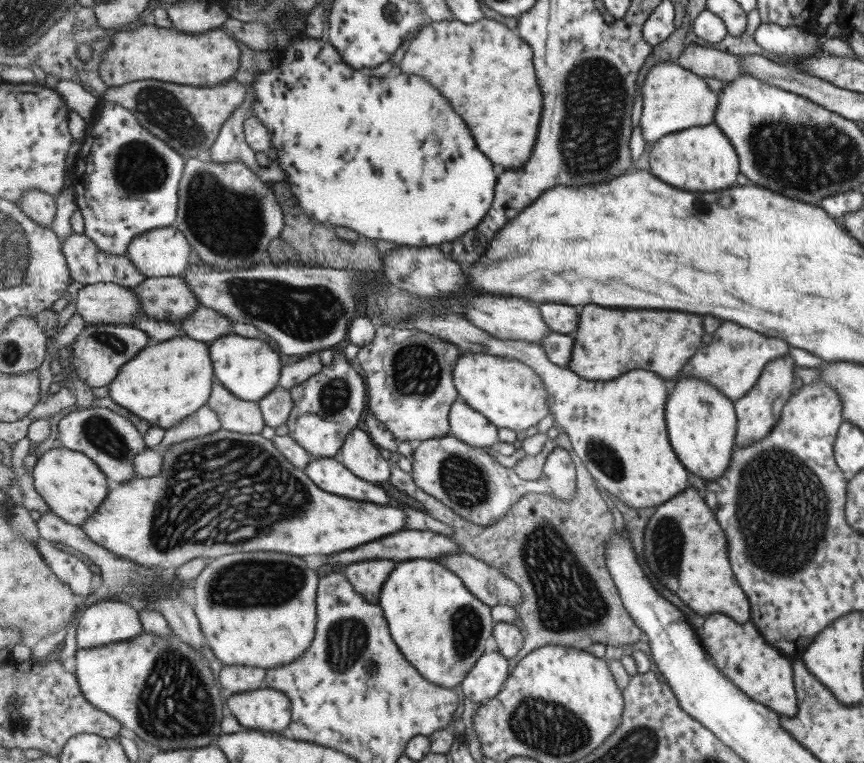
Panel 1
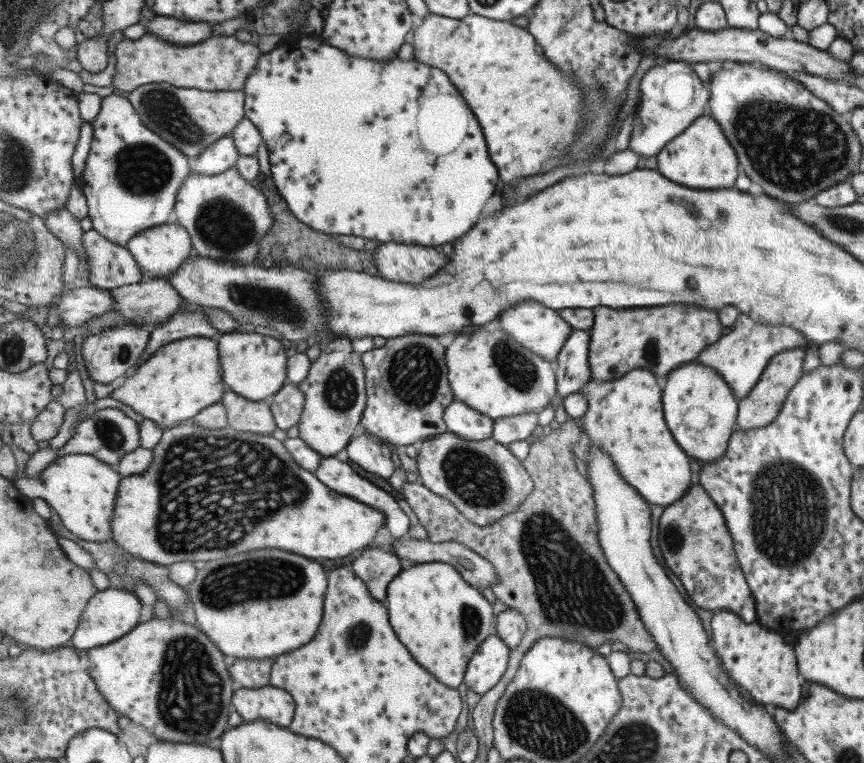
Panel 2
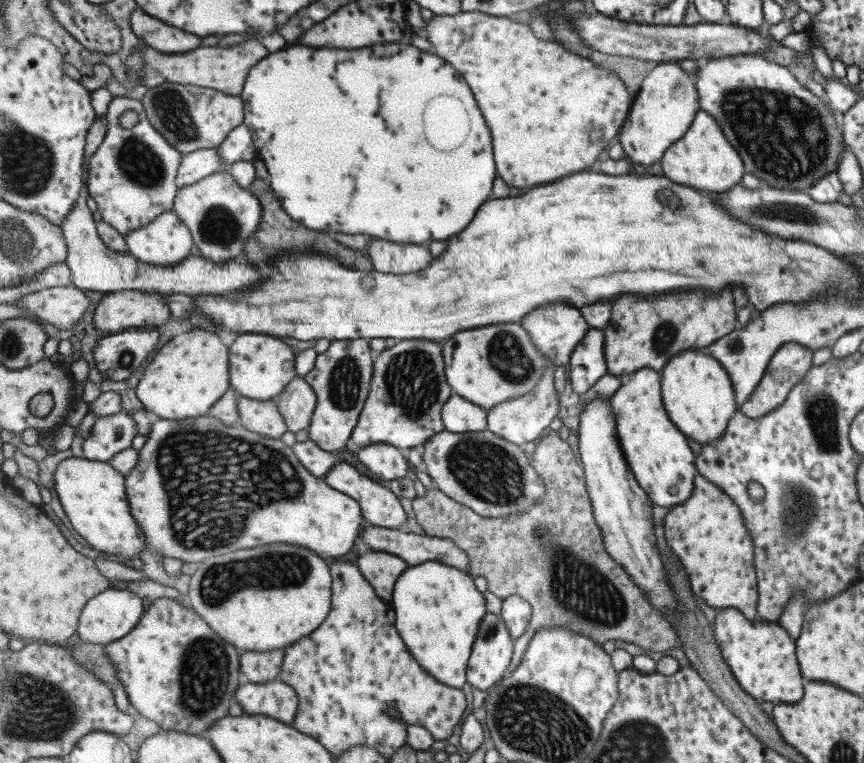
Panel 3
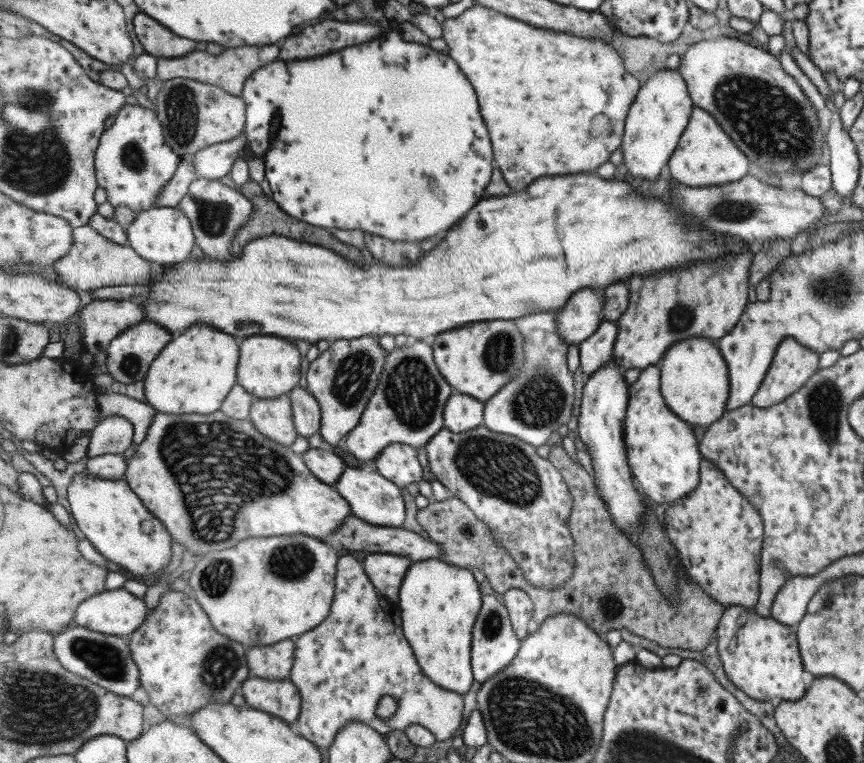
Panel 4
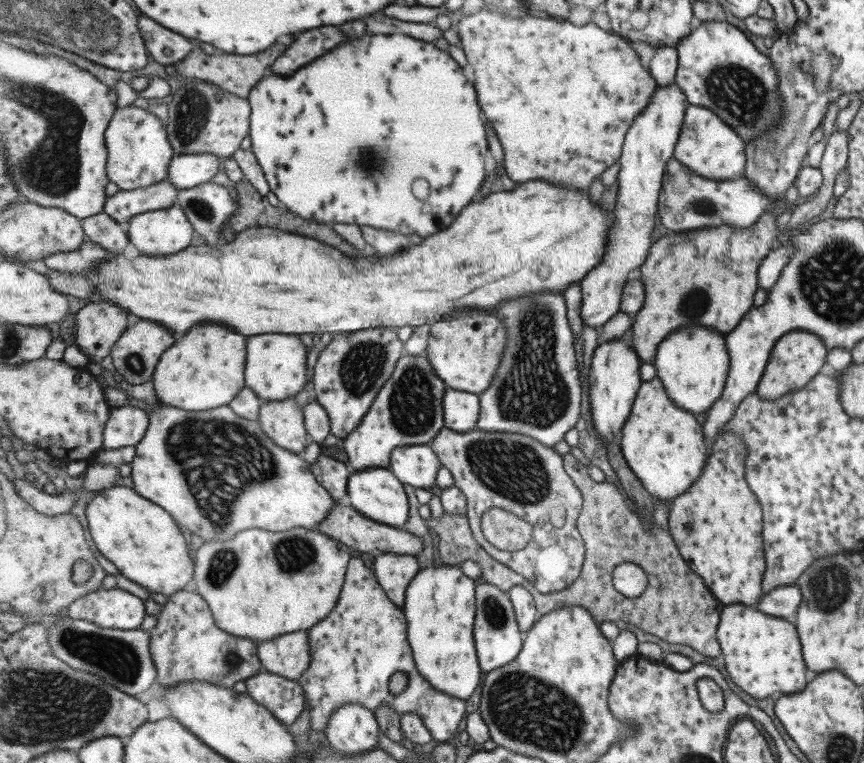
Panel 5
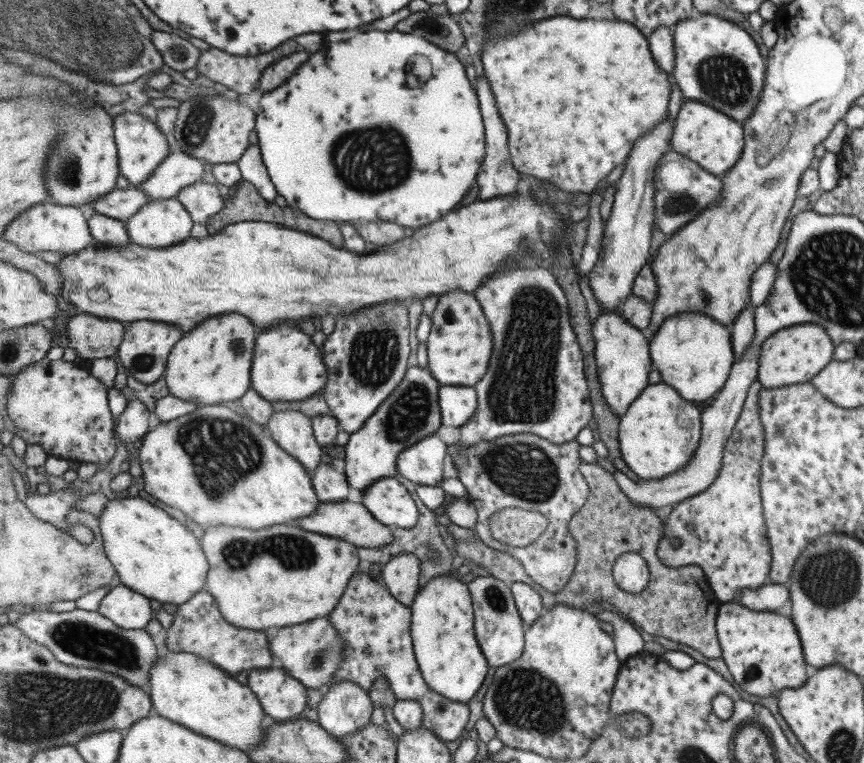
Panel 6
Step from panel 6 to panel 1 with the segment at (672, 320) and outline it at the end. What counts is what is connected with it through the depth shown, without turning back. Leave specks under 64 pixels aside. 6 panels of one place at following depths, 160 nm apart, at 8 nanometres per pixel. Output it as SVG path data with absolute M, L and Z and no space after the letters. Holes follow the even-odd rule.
M694 375L671 382L671 388L666 417L674 449L678 457L683 458L687 470L705 481L717 480L730 468L737 445L738 413L735 403L717 386Z

